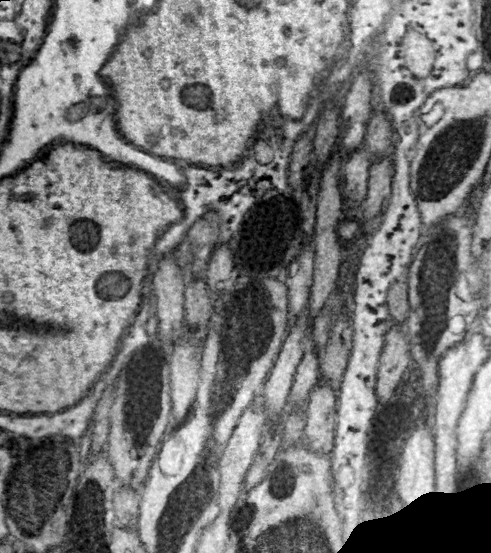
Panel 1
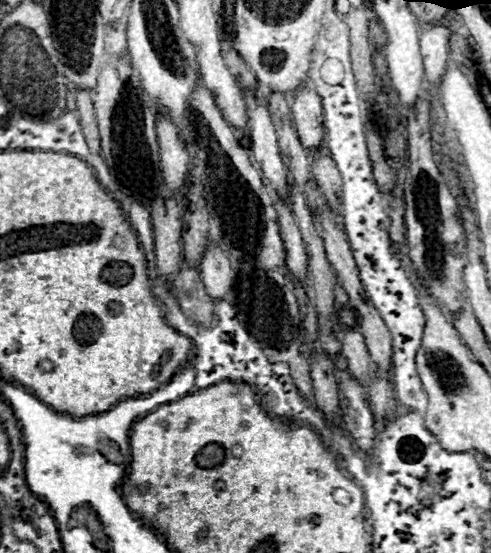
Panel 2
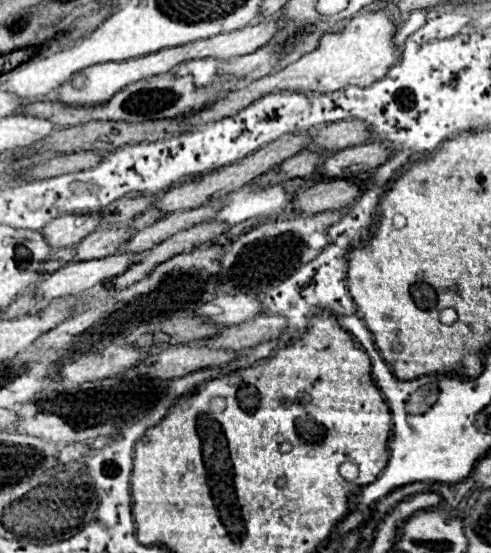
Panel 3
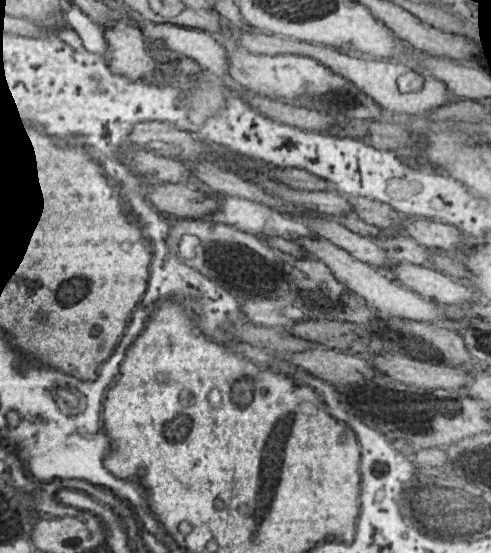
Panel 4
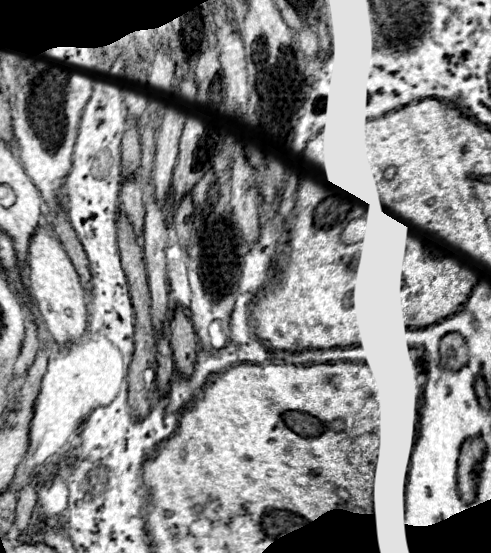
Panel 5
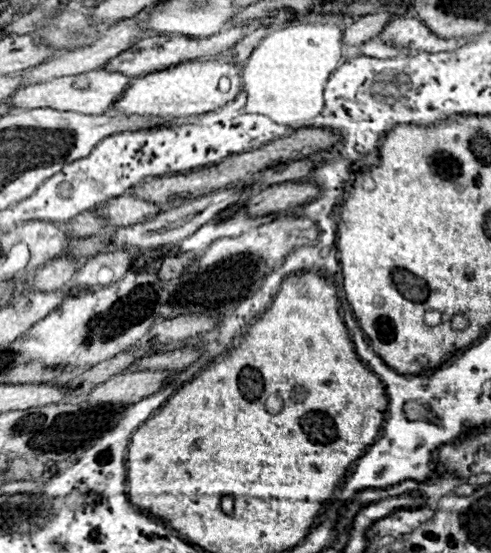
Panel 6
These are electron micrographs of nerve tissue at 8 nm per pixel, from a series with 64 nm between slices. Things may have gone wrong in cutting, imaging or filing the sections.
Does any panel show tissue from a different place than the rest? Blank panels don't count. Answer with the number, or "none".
none

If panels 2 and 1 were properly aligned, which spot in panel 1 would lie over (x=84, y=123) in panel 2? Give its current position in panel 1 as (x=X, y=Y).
(x=93, y=438)

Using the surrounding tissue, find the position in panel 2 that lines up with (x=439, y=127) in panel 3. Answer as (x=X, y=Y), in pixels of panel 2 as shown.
(x=381, y=481)

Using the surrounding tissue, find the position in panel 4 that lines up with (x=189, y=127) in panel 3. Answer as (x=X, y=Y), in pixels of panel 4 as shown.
(x=301, y=127)

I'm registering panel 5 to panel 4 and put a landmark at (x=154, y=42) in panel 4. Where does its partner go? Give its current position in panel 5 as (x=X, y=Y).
(x=52, y=441)

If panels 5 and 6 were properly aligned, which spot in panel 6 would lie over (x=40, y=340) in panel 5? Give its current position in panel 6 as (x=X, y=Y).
(x=238, y=45)

